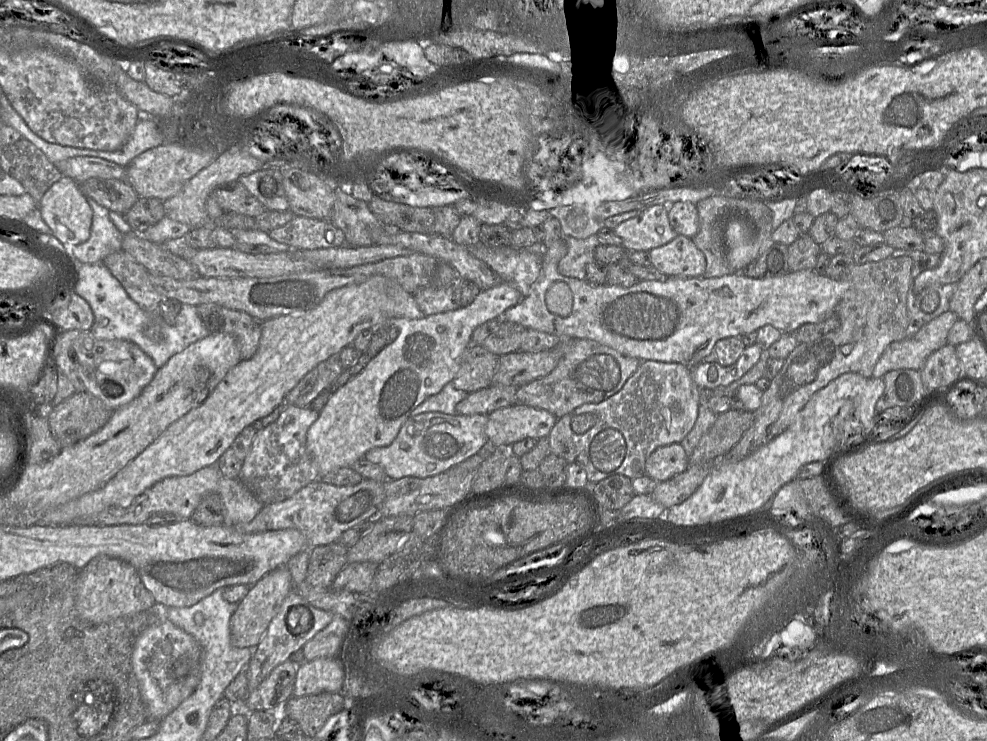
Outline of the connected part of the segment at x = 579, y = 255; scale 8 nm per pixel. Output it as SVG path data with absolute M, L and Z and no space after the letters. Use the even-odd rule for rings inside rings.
M597 233L586 239L564 236L567 253L558 263L558 272L566 277L586 280L586 266L594 261L594 250L600 245Z

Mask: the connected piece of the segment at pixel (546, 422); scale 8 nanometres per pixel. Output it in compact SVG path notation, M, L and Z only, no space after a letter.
M514 404L491 412L485 427L487 442L509 447L526 438L548 437L558 418L550 412Z

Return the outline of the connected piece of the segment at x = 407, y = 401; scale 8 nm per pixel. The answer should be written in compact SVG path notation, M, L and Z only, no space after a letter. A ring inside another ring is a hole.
M502 282L495 287L482 290L470 305L456 310L418 319L391 318L390 324L399 329L397 338L373 357L359 374L331 395L307 432L307 448L313 456L320 476L339 468L350 468L355 461L364 458L367 451L390 445L401 426L411 416L411 412L453 381L459 371L462 354L472 344L473 331L491 319L502 318L504 313L517 305L522 298L523 295L518 289Z

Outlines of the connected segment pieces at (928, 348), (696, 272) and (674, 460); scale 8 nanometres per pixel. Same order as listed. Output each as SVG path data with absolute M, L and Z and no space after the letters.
M950 309L924 325L913 337L893 342L878 360L873 378L898 369L921 370L927 359L948 343L948 333L959 317Z
M683 235L651 249L649 255L651 265L668 277L701 277L706 270L704 254Z
M672 443L654 450L645 462L645 475L663 482L684 472L689 466L689 457L680 443Z

